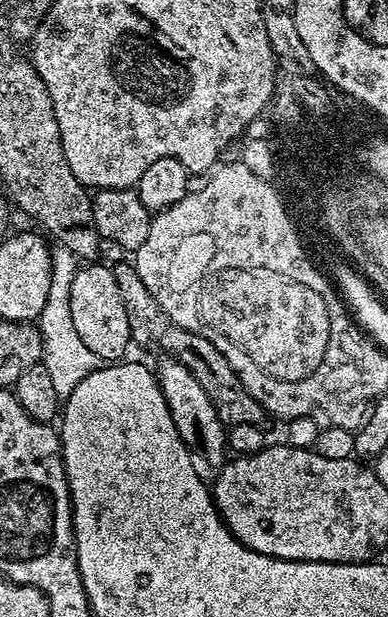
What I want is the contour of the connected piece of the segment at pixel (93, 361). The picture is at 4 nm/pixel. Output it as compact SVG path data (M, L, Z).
M63 246L55 247L51 251L51 258L53 274L49 285L48 299L45 301L38 319L38 327L42 334L42 365L50 375L58 397L65 398L86 376L98 369L102 361L84 344L84 340L80 339L76 328L73 327L71 290L75 274L80 269L80 260L70 249Z

